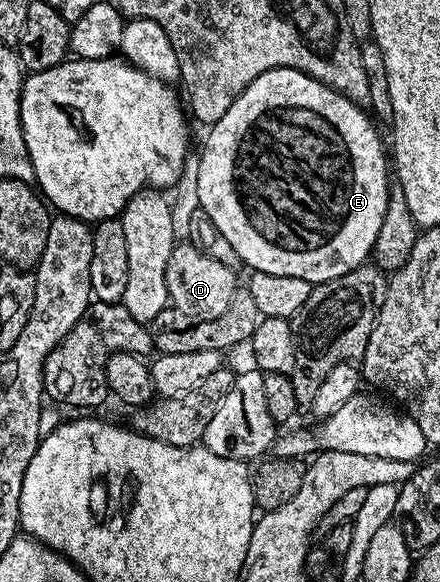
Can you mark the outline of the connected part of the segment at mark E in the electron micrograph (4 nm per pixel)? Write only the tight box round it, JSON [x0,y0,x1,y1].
[195,68,389,284]

